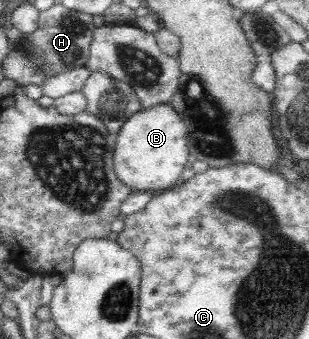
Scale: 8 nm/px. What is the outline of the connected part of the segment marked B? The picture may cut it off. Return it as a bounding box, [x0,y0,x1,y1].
[114,104,188,191]

